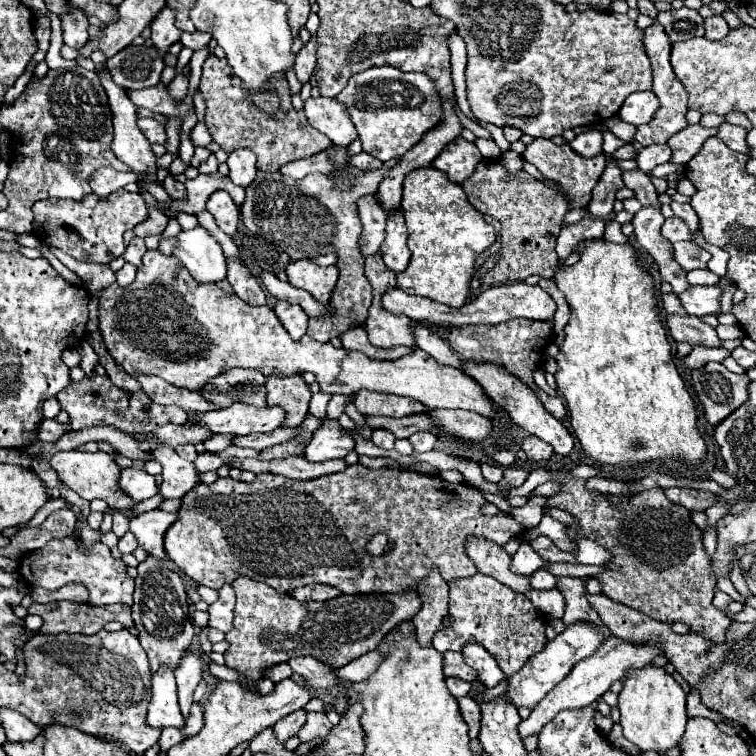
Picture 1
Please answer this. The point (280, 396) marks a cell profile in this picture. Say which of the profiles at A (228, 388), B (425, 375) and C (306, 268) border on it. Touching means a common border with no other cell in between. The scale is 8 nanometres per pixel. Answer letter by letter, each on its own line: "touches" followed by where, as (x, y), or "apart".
A: touches (266, 391)
B: touches (283, 376)
C: apart

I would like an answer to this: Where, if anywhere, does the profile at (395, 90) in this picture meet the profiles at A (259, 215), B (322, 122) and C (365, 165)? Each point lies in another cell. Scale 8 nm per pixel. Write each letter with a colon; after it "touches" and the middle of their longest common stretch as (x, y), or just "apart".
A: touches (390, 159)
B: touches (349, 115)
C: touches (373, 156)

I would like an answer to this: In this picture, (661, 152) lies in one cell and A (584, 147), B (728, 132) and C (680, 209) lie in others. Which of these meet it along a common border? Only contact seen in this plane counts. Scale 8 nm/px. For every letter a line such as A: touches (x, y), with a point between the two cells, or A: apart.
A: apart
B: apart
C: apart

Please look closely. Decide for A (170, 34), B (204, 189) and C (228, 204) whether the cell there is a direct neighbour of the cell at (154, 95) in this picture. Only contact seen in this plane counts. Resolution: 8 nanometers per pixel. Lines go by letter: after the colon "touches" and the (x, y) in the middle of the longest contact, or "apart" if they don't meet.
A: apart
B: apart
C: apart

